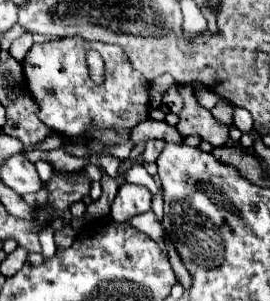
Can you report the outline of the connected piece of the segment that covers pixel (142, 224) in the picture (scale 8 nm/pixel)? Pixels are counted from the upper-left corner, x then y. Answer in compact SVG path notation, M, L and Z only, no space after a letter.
M148 211L148 213L144 213L144 215L138 215L138 217L134 217L134 219L128 221L128 223L134 225L138 231L148 233L152 239L156 239L156 243L160 243L160 245L162 245L162 251L166 253L166 247L164 247L164 243L162 243L162 225L158 223L158 219L156 219L156 215L154 215L152 211Z

